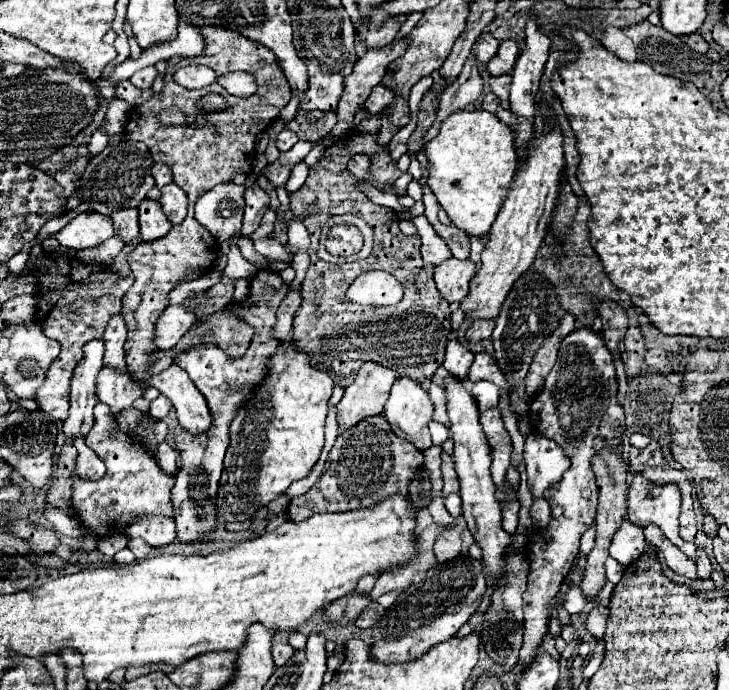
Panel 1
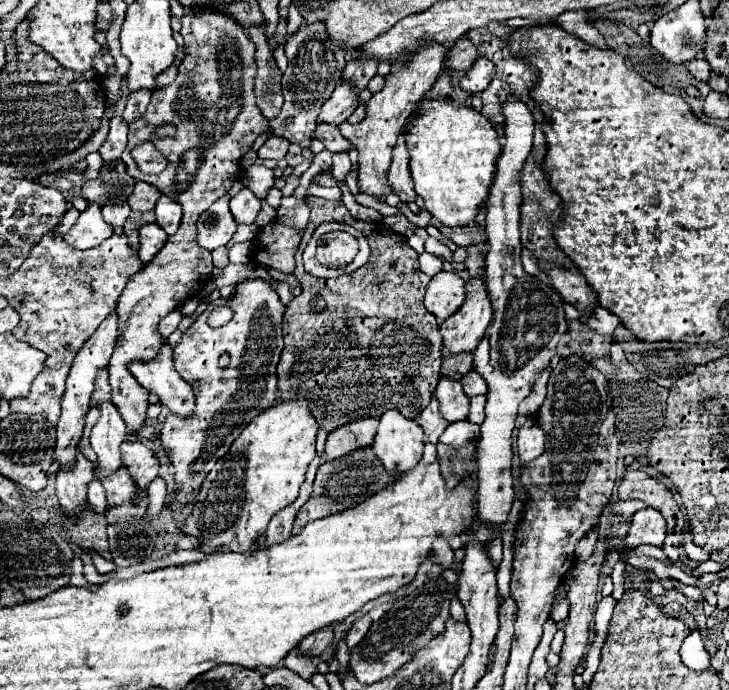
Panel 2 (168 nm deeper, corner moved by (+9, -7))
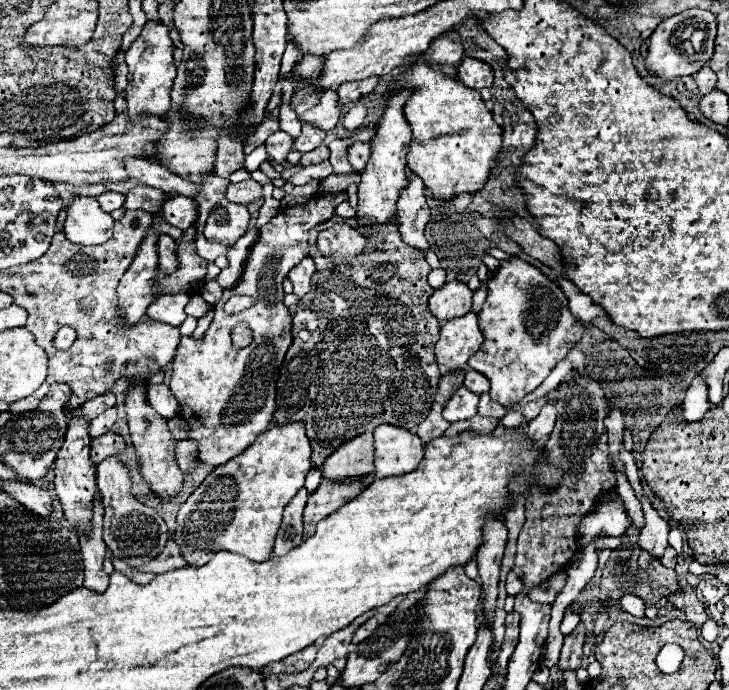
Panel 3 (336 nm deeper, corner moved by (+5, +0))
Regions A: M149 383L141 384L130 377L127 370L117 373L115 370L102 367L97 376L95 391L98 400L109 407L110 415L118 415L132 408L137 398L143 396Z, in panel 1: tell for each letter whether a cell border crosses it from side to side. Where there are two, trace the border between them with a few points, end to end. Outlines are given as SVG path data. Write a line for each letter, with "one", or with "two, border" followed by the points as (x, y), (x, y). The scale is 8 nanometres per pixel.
A: one

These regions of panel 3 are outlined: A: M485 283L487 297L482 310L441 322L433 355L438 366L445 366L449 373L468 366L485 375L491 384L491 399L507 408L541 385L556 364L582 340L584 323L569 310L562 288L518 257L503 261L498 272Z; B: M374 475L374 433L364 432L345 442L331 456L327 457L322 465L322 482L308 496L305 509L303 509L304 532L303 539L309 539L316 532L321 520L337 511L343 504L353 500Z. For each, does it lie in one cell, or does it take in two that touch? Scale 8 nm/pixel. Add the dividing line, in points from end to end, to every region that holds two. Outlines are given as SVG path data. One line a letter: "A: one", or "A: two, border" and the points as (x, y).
A: two, border (478, 313), (477, 325), (483, 341), (469, 358), (467, 365)
B: two, border (370, 478), (368, 476), (362, 479), (344, 479), (342, 481), (322, 479)

